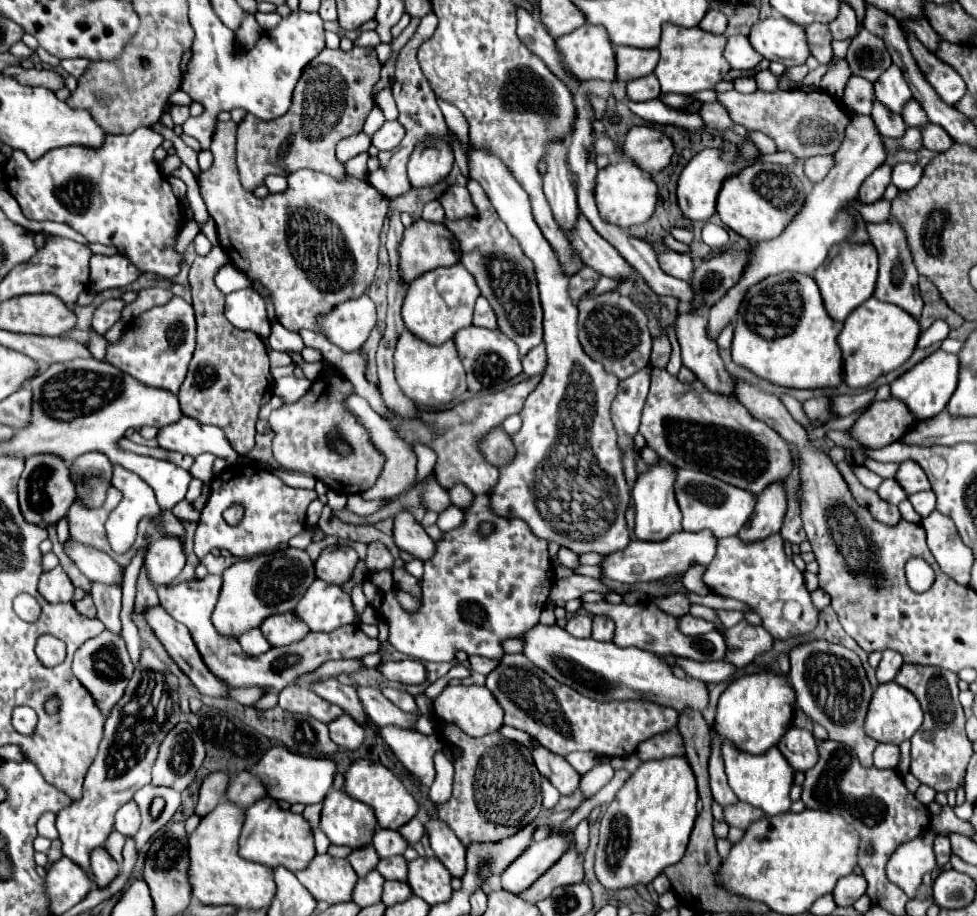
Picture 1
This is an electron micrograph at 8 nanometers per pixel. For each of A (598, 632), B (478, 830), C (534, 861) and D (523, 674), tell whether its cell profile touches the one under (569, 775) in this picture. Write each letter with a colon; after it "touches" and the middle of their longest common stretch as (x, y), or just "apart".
A: apart
B: touches (535, 763)
C: apart
D: touches (548, 748)

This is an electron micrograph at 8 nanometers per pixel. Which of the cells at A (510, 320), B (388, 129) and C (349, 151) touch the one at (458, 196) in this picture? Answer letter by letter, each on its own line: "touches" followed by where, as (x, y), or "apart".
A: touches (472, 203)
B: apart
C: apart

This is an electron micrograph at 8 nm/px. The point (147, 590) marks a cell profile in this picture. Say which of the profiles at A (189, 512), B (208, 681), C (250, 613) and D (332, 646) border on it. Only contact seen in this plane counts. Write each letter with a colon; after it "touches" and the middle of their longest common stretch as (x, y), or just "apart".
A: apart
B: touches (150, 606)
C: apart
D: touches (157, 594)

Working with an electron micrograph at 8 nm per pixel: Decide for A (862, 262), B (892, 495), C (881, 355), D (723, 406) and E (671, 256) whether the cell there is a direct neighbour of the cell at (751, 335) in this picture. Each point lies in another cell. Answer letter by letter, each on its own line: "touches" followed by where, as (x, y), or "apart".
A: touches (823, 303)
B: apart
C: touches (841, 352)
D: apart
E: apart

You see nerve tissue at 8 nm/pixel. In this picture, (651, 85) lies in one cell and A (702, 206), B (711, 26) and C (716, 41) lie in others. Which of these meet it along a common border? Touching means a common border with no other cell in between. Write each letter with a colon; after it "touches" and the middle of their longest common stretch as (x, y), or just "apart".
A: apart
B: apart
C: touches (658, 82)

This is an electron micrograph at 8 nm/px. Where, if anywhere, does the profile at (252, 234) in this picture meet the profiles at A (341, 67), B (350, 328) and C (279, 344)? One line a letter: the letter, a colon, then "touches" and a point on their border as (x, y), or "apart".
A: touches (236, 163)
B: touches (332, 306)
C: touches (285, 327)

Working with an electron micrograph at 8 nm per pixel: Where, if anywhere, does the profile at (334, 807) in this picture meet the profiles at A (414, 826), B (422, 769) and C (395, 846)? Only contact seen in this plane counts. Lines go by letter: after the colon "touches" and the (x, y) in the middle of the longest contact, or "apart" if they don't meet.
A: apart
B: apart
C: touches (373, 834)

